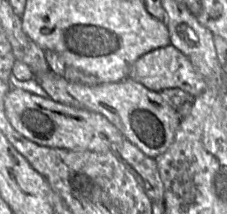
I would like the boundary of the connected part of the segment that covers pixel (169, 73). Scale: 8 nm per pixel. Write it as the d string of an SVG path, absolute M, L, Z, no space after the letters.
M172 45L154 49L139 57L130 67L128 78L160 92L179 88L197 96L206 87L189 58Z

